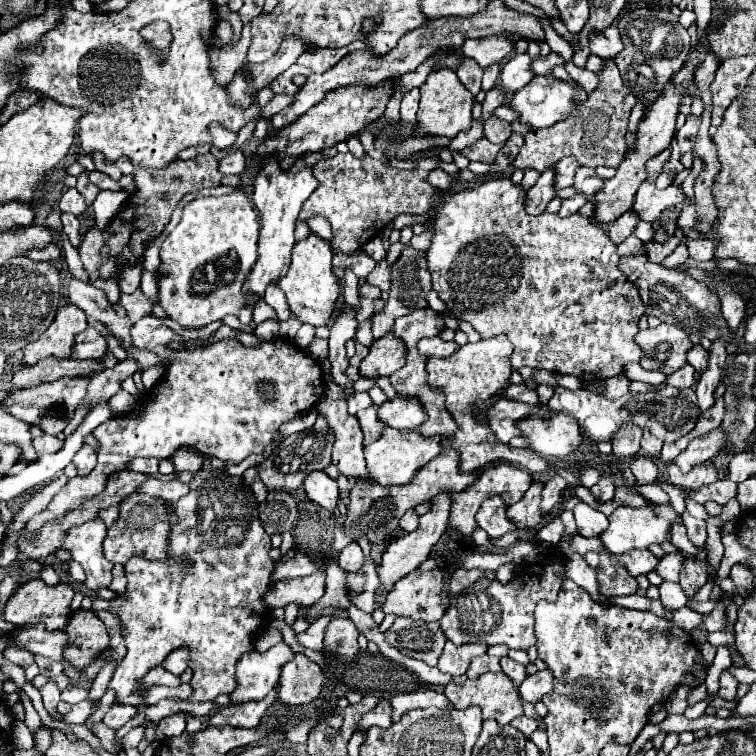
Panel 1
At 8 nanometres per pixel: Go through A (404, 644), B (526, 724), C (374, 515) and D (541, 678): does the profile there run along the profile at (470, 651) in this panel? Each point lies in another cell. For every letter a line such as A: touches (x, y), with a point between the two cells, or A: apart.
A: touches (441, 653)
B: apart
C: apart
D: apart

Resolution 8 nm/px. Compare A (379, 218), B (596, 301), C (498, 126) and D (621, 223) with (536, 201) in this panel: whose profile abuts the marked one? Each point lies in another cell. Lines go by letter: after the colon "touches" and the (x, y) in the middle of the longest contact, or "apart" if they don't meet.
A: apart
B: touches (527, 211)
C: apart
D: apart

